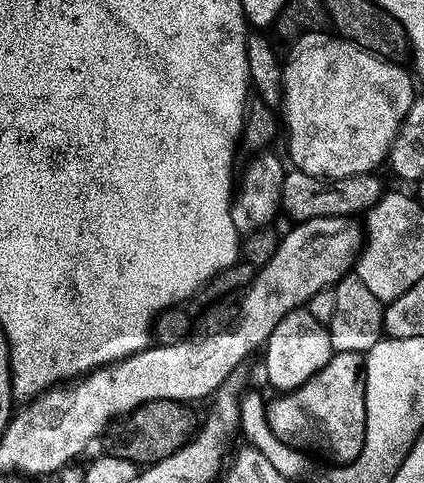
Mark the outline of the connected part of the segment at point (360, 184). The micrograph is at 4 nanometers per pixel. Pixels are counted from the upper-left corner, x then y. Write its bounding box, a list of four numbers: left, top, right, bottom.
[280,169,384,223]

